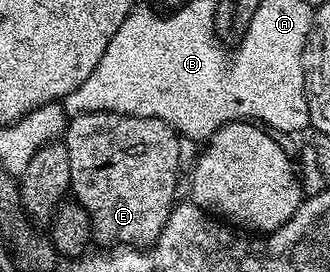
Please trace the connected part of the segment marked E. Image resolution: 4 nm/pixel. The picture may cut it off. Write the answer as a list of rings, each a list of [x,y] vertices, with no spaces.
[[[86,112],[70,117],[65,143],[69,150],[70,195],[91,216],[94,239],[100,240],[103,246],[130,246],[140,250],[154,244],[177,203],[179,133],[157,118],[126,116],[116,112]]]

